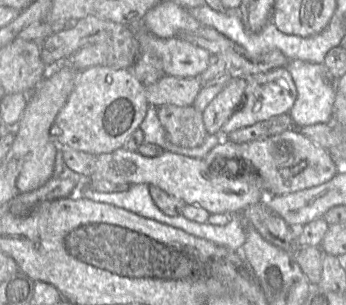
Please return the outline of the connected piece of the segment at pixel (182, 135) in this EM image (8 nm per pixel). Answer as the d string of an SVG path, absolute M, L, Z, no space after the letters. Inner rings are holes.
M162 105L157 115L169 141L176 146L195 148L207 137L202 112L193 106Z

